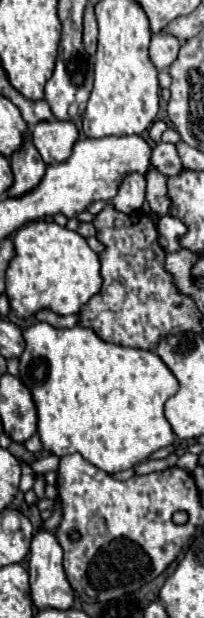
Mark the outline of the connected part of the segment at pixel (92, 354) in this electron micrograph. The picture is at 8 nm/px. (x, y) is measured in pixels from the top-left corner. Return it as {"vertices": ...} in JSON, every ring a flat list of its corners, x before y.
{"vertices":[[38,322,26,328,22,336,26,348,20,356,18,378,26,388,30,388,32,400,36,404,38,436,42,440,44,450,56,456,78,452,96,468,114,474,140,464,152,452,176,440,170,424,164,418,164,402,176,394,178,380,154,352,102,342,90,328,80,326,58,330,46,322]]}

